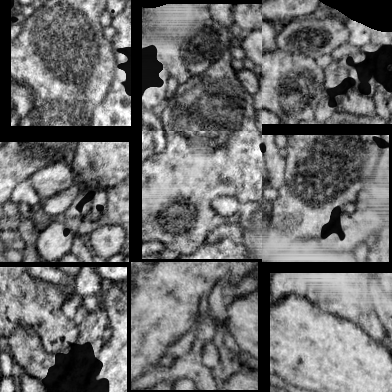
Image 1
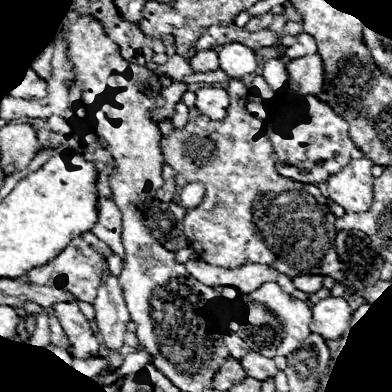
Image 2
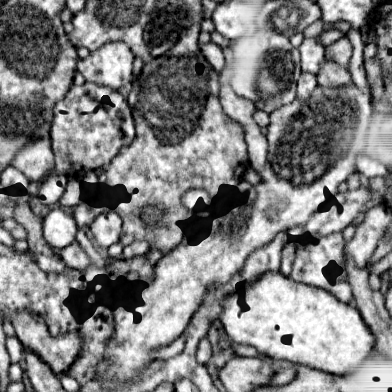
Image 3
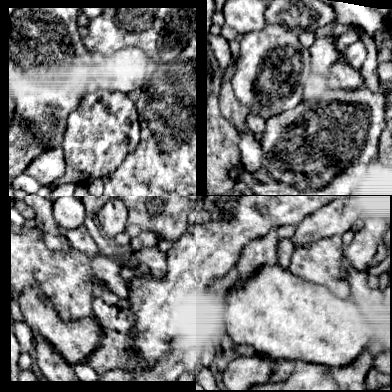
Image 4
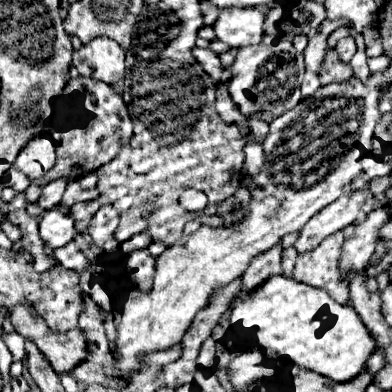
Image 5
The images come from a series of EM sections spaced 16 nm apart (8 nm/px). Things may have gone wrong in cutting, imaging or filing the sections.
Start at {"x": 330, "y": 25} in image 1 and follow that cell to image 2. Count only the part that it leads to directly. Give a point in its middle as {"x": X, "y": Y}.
{"x": 305, "y": 367}

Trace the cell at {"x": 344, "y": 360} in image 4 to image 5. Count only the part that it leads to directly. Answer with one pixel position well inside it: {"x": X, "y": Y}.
{"x": 300, "y": 323}

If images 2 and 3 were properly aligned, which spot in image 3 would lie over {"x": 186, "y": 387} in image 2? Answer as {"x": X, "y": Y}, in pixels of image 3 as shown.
{"x": 366, "y": 109}

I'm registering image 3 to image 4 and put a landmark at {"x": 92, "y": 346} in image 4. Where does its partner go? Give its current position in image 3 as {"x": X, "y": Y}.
{"x": 75, "y": 357}

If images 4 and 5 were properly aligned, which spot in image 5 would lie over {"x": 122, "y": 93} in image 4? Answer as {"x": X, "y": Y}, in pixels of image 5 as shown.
{"x": 105, "y": 84}

